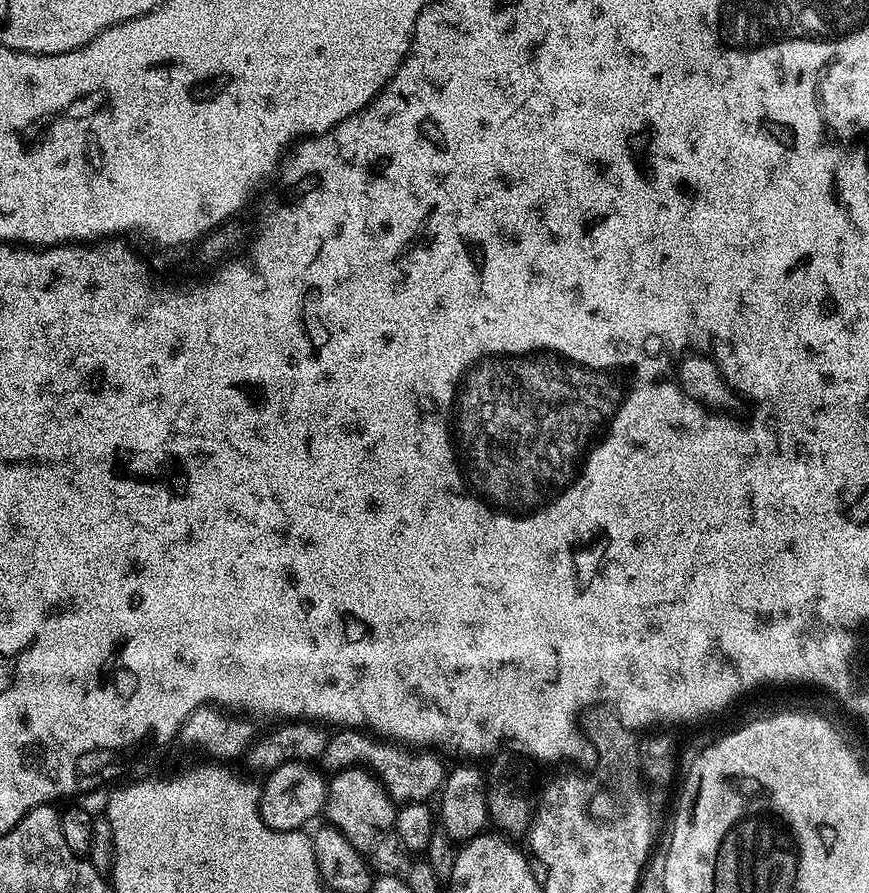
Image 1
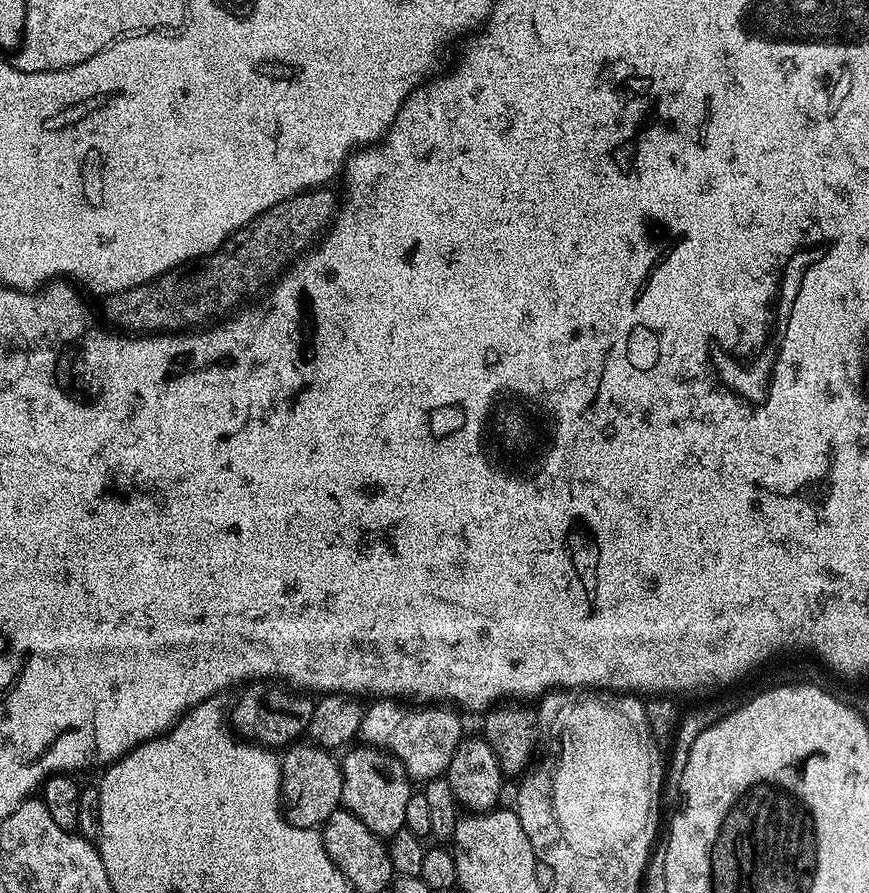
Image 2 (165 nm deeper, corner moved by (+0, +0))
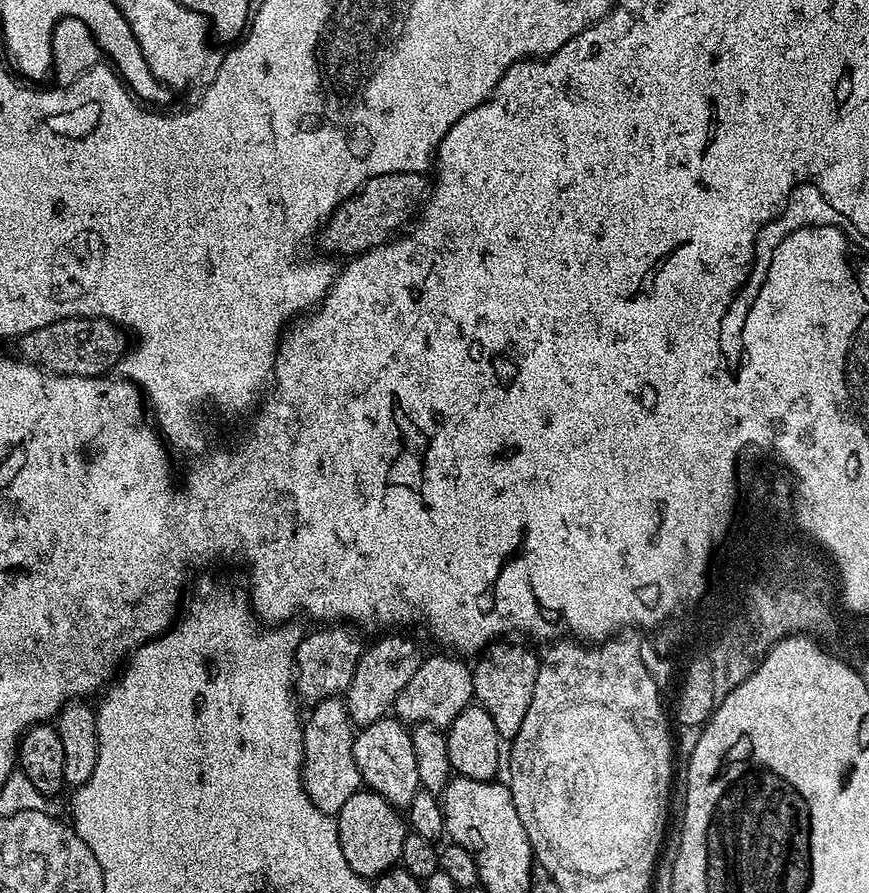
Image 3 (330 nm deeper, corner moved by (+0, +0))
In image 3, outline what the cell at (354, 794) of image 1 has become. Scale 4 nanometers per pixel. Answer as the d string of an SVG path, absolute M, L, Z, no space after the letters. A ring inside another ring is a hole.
M389 714L378 722L363 725L354 735L354 762L358 762L361 781L371 791L382 794L395 808L407 809L416 792L421 791L418 762L414 762L411 731L403 720Z

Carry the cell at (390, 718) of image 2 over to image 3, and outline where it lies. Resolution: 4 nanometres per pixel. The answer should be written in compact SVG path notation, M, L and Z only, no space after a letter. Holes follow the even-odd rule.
M459 655L428 656L421 659L418 670L414 670L414 678L402 686L402 694L398 694L394 705L394 712L405 725L433 724L447 729L449 724L462 714L473 703L472 668L464 665Z

